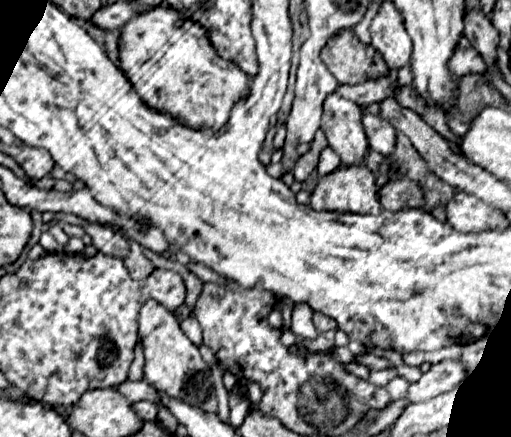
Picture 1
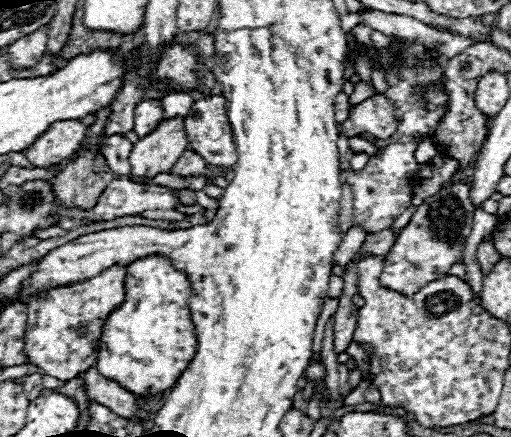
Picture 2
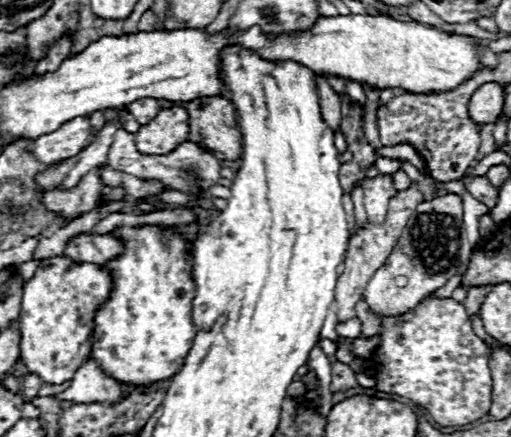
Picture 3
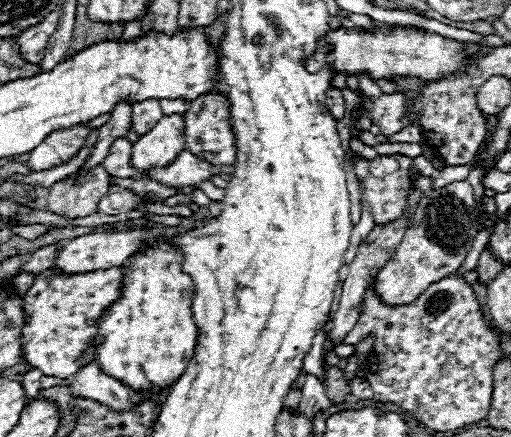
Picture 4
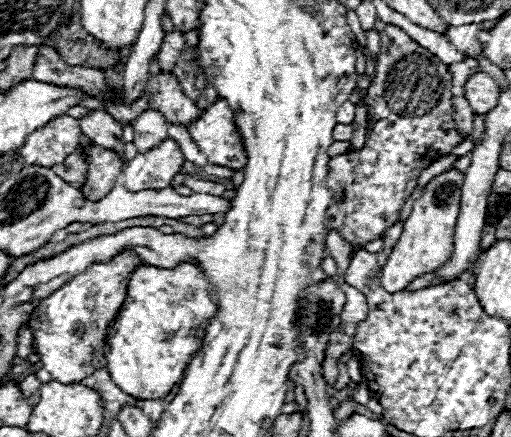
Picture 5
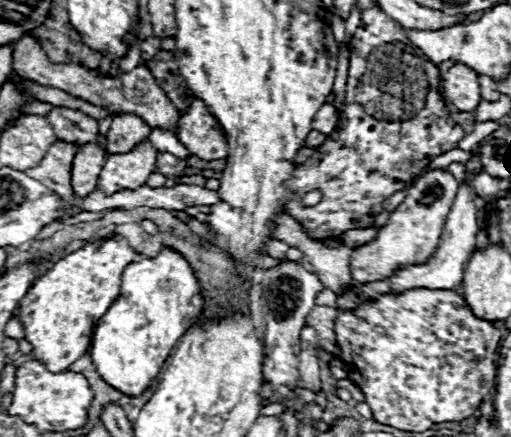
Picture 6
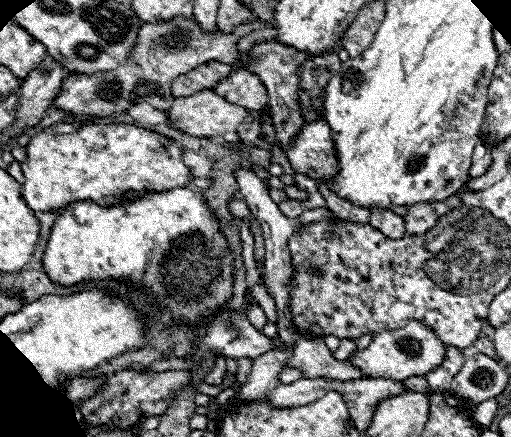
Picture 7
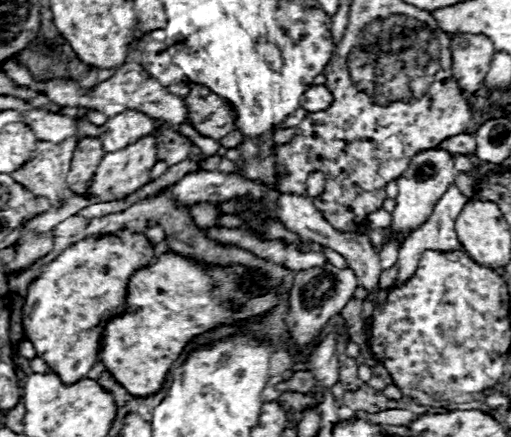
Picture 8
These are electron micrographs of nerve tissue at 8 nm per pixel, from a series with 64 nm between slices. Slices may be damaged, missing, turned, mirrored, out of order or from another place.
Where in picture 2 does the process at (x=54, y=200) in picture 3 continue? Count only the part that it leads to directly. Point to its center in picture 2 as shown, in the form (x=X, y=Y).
(x=80, y=185)

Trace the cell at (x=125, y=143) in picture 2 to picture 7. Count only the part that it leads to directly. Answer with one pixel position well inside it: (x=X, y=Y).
(x=206, y=2)

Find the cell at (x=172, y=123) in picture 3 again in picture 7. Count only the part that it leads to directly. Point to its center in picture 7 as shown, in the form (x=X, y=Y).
(x=205, y=114)

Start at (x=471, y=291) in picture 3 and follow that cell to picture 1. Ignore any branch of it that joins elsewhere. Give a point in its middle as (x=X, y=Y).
(x=146, y=411)

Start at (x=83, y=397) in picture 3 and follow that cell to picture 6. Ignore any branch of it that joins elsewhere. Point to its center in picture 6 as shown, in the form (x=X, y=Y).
(x=115, y=419)

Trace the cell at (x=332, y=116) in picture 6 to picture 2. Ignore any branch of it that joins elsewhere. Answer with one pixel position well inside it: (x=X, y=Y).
(x=342, y=108)

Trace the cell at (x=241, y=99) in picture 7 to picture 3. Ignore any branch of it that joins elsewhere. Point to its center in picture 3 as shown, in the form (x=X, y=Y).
(x=145, y=110)

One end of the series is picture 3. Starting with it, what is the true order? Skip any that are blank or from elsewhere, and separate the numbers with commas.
3, 4, 2, 1, 5, 6, 8, 7

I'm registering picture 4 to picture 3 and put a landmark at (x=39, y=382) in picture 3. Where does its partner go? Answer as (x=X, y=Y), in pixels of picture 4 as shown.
(x=41, y=376)

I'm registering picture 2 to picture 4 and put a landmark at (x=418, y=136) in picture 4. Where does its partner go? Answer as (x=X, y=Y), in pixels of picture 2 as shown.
(x=418, y=140)

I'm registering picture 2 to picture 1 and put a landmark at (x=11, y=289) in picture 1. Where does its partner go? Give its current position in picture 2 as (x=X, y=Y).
(x=420, y=414)

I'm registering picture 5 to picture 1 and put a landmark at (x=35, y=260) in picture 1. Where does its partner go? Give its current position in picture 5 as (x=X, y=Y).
(x=379, y=401)

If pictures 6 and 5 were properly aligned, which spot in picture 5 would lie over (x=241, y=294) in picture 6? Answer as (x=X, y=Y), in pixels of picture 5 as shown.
(x=270, y=307)

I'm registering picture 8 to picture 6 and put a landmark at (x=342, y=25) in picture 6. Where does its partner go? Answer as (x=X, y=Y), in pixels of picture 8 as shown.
(x=331, y=7)

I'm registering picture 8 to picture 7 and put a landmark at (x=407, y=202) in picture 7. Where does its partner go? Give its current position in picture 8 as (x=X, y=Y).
(x=312, y=74)

